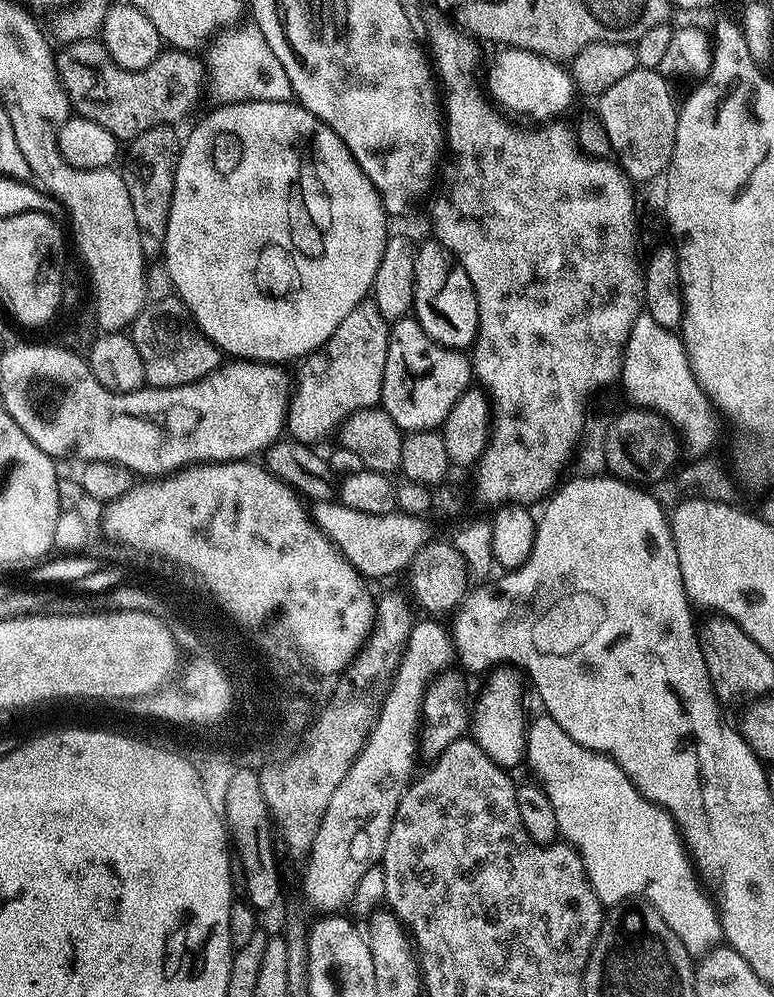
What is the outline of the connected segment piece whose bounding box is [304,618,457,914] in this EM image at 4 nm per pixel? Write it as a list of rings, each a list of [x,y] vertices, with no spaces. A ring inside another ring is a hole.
[[[424,618],[417,624],[411,625],[408,642],[400,659],[400,665],[393,676],[388,691],[382,697],[380,715],[376,718],[376,725],[368,736],[364,749],[357,755],[356,761],[346,771],[346,776],[339,782],[338,788],[330,797],[330,804],[314,834],[312,850],[306,857],[304,868],[304,896],[320,912],[332,914],[349,903],[354,892],[355,884],[366,870],[375,867],[383,861],[386,850],[386,838],[390,838],[390,826],[394,822],[394,814],[398,810],[398,802],[402,802],[404,792],[414,779],[416,768],[416,748],[418,752],[418,737],[422,732],[422,713],[424,710],[424,695],[431,687],[433,680],[441,673],[453,667],[457,649],[453,633],[439,624],[439,619]]]

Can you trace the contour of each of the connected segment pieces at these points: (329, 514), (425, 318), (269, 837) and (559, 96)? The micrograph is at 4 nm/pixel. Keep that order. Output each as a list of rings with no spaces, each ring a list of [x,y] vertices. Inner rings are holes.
[[[333,498],[315,501],[310,508],[310,519],[365,578],[403,573],[420,549],[422,537],[416,533],[417,517],[405,516],[399,511],[385,516],[371,516],[362,514],[362,510],[350,510],[339,499]]]
[[[429,238],[416,250],[414,262],[414,319],[420,323],[422,330],[434,342],[444,348],[468,350],[476,343],[476,334],[480,331],[480,318],[478,316],[478,298],[466,270],[456,260],[456,255],[445,244],[435,238]]]
[[[237,767],[227,778],[228,785],[224,788],[222,799],[225,802],[225,814],[223,821],[228,829],[230,844],[234,851],[242,858],[242,867],[246,874],[246,890],[244,896],[247,903],[257,910],[272,908],[280,900],[280,868],[276,865],[276,852],[274,846],[273,820],[269,816],[266,799],[262,796],[262,788],[259,785],[259,771]]]
[[[501,47],[488,68],[487,95],[497,100],[508,112],[516,116],[529,116],[538,122],[552,122],[572,104],[572,95],[578,89],[573,83],[569,69],[563,63],[548,60],[521,48]]]

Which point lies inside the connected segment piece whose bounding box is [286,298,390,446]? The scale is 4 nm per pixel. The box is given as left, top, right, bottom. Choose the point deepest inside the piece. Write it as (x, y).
(344, 376)

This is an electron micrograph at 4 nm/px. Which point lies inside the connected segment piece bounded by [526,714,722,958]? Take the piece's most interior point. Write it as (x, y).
(632, 850)

